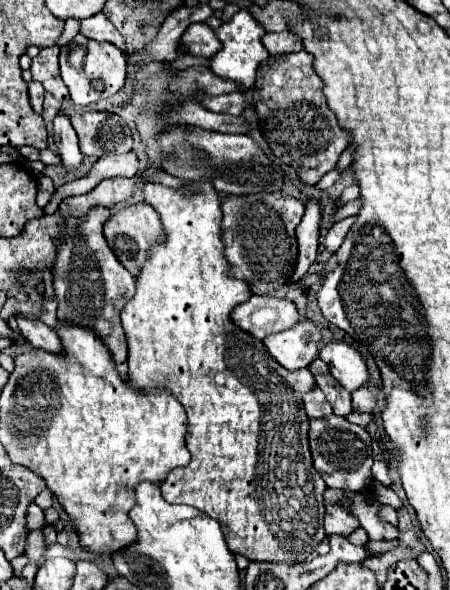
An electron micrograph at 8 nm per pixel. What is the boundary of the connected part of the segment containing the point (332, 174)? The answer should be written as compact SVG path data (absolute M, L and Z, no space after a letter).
M334 168L332 171L326 173L322 179L320 179L320 183L316 185L320 191L324 191L324 189L328 189L328 187L332 187L334 183L340 178L342 172L338 170L338 168Z

